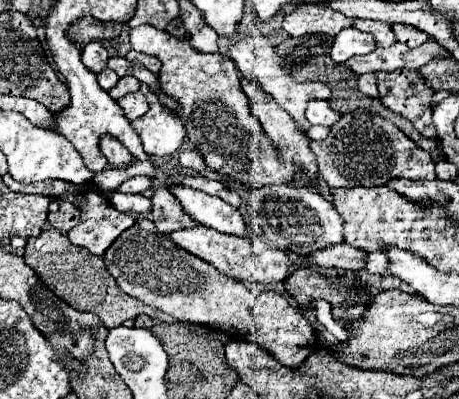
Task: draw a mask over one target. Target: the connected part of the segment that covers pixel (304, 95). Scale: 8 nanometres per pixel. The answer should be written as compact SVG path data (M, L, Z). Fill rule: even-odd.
M249 36L249 38L239 38L237 42L233 42L233 46L229 48L229 56L231 60L237 64L241 76L245 78L255 78L259 80L259 84L263 86L263 90L275 98L275 102L285 108L297 122L299 130L301 132L307 132L307 128L311 126L303 114L303 110L306 109L307 102L310 98L328 99L331 95L331 90L325 84L321 82L308 82L297 83L293 82L285 72L283 68L279 66L279 56L277 56L277 50L269 44L269 38L263 38L263 36Z

